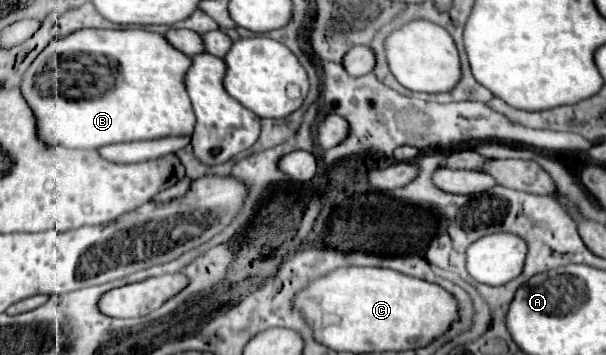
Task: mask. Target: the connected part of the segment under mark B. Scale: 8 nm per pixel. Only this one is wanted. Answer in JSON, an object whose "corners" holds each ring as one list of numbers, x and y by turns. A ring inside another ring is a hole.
{"corners":[[81,29,63,39,51,41,33,65,27,69,21,91,31,109,37,111,37,127,43,141,49,145,65,145,71,149,99,149,111,143,143,141,161,137,191,137,195,113,185,89,185,73,191,67,191,57,177,51,161,33,145,29],[69,51,103,53,117,65,113,87,105,93,87,99,67,99,63,93,41,91,39,75,51,57,69,57]]}

